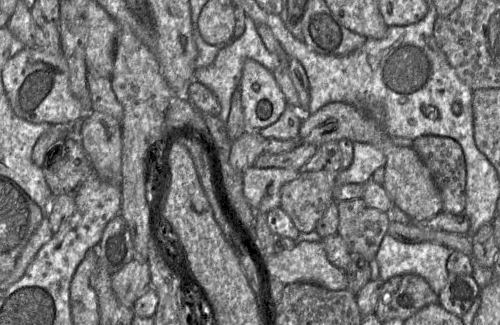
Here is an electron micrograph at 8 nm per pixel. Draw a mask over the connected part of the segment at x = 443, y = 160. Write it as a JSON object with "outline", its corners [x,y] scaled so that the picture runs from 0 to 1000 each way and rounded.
{"outline":[[[844,415],[830,425],[824,455],[834,468],[876,575],[886,618],[886,649],[928,658],[932,637],[932,498],[922,446],[906,425],[876,415]]]}

